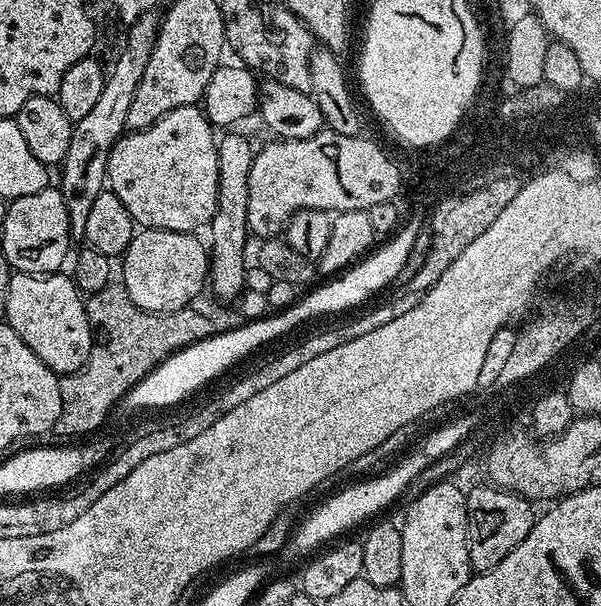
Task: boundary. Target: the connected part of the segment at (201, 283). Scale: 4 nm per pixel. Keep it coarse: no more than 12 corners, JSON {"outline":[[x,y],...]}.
{"outline":[[142,228],[119,281],[143,311],[188,309],[209,255],[192,233]]}

